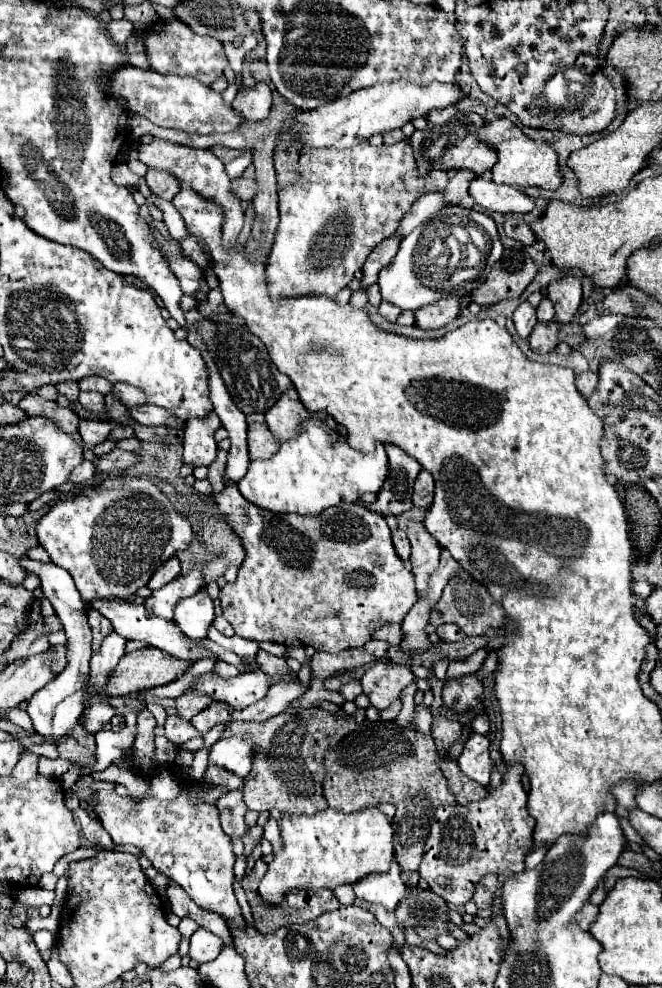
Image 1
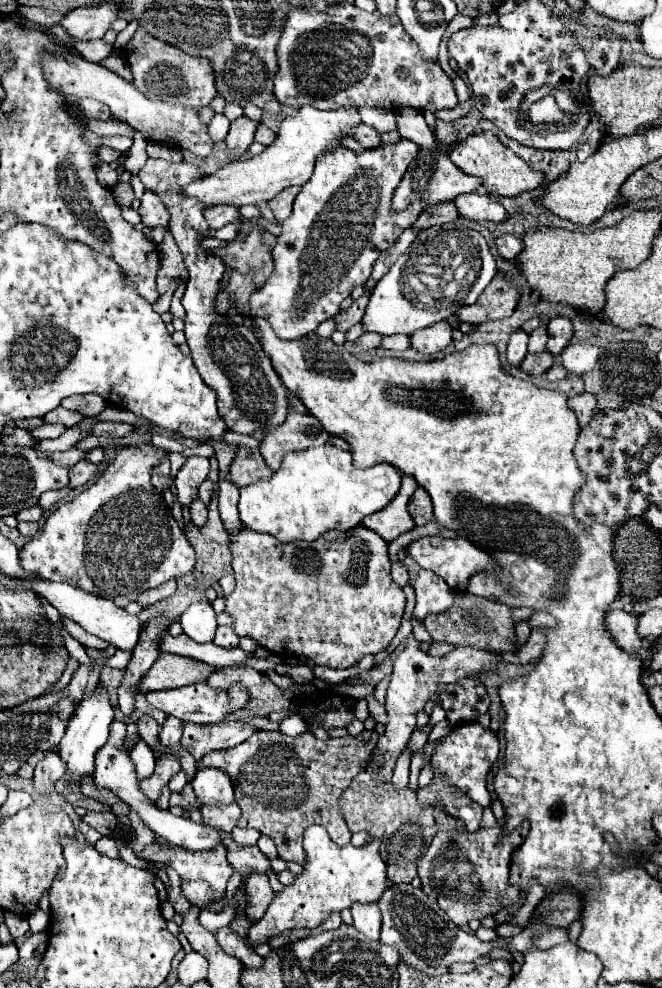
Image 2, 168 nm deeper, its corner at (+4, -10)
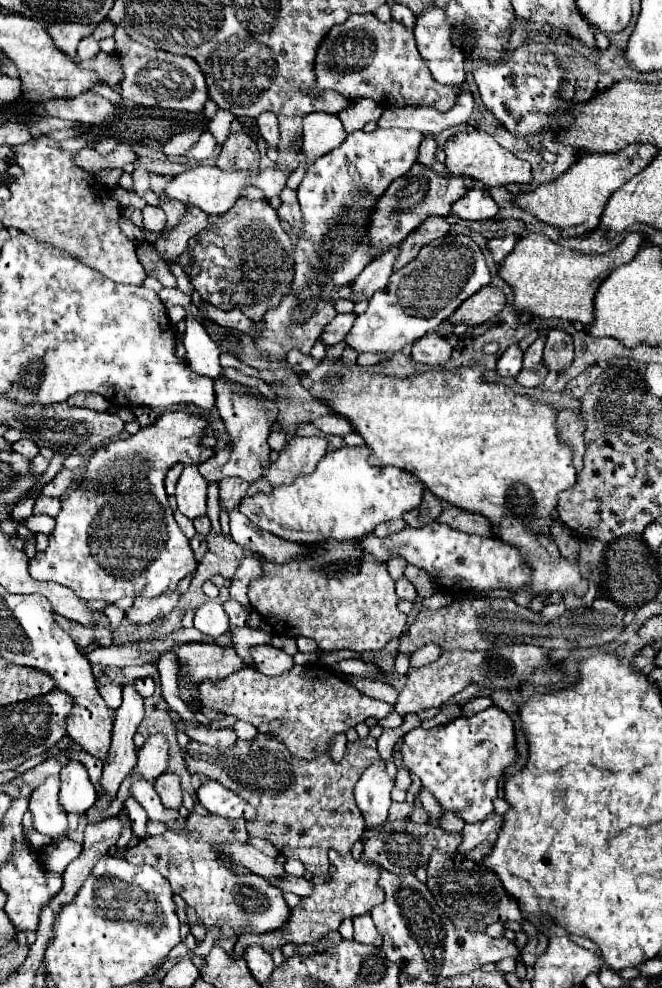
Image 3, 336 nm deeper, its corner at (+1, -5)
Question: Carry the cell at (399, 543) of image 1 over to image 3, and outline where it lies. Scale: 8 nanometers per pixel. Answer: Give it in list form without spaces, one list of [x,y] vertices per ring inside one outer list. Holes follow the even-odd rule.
[[[403,576],[401,580],[397,580],[397,584],[395,584],[395,588],[397,588],[397,596],[401,598],[401,600],[415,600],[415,596],[417,596],[417,592],[415,592],[415,586]]]

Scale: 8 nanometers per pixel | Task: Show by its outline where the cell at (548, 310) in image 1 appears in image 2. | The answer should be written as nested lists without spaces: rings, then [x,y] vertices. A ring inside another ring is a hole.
[[[540,325],[532,335],[530,335],[530,343],[528,343],[528,353],[540,353],[546,349],[546,325]]]

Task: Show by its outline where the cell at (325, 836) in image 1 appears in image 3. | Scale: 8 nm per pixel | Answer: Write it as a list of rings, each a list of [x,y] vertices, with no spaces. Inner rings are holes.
[[[329,850],[329,862],[335,866],[335,872],[331,874],[331,878],[321,882],[321,884],[315,884],[311,896],[301,898],[299,906],[291,908],[291,918],[285,922],[285,926],[275,930],[275,932],[267,932],[267,934],[241,934],[237,938],[233,958],[241,958],[243,950],[247,946],[253,946],[253,944],[261,944],[267,952],[271,952],[273,948],[279,948],[287,942],[291,942],[291,944],[315,944],[327,932],[337,930],[339,924],[343,922],[343,918],[367,914],[367,912],[371,912],[373,906],[383,902],[383,890],[377,884],[379,874],[381,874],[379,866],[365,862],[365,860],[355,860],[351,856],[351,852],[339,854],[335,850]]]

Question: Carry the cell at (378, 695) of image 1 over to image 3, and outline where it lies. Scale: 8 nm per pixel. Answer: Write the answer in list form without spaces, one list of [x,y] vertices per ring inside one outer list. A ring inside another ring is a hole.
[[[293,666],[281,676],[265,676],[255,668],[239,668],[225,680],[207,680],[201,684],[201,702],[211,710],[231,714],[253,726],[271,722],[275,718],[285,720],[279,732],[273,736],[289,746],[289,750],[299,758],[315,758],[327,752],[329,740],[357,726],[365,718],[373,716],[383,720],[391,714],[393,706],[375,698],[369,698],[355,690],[341,676],[335,676],[325,666]]]

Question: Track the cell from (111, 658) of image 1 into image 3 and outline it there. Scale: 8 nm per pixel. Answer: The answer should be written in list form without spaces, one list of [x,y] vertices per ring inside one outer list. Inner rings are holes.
[[[69,760],[61,768],[61,792],[59,802],[65,806],[67,812],[79,812],[83,814],[87,808],[91,808],[97,800],[95,788],[89,780],[85,764],[77,760]]]

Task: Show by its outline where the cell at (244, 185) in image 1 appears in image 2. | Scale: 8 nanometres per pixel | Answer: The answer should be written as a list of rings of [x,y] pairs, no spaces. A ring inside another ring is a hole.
[[[234,205],[206,207],[204,209],[204,217],[206,217],[210,229],[220,229],[220,227],[232,223],[238,217],[238,207],[234,207]]]

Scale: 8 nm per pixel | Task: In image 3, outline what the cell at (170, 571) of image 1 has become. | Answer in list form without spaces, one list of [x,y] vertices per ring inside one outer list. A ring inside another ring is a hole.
[[[191,576],[179,580],[179,584],[177,584],[175,590],[167,590],[167,592],[163,592],[163,594],[157,596],[157,598],[145,598],[145,596],[135,598],[135,604],[127,610],[125,616],[131,618],[135,624],[147,624],[147,622],[151,622],[151,620],[155,620],[155,618],[165,616],[169,610],[175,608],[179,596],[181,596],[183,592],[187,592],[189,580],[191,580]]]

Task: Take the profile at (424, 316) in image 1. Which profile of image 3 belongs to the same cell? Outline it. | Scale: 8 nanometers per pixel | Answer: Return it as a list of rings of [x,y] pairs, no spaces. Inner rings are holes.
[[[427,332],[411,350],[411,358],[423,364],[443,364],[451,356],[451,344],[437,332]]]

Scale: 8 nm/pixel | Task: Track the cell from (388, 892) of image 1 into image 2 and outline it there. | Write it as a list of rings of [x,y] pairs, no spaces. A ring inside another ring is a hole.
[[[376,903],[368,905],[354,905],[352,907],[352,917],[354,917],[354,927],[362,935],[366,935],[372,941],[378,941],[380,937],[380,909]]]

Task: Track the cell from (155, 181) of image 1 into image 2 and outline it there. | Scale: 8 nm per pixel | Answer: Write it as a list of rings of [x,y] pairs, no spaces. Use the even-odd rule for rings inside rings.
[[[152,191],[144,193],[142,205],[140,205],[138,213],[140,213],[142,223],[146,227],[166,227],[168,221],[170,221],[168,209],[164,209],[164,205],[160,203],[160,199]]]

